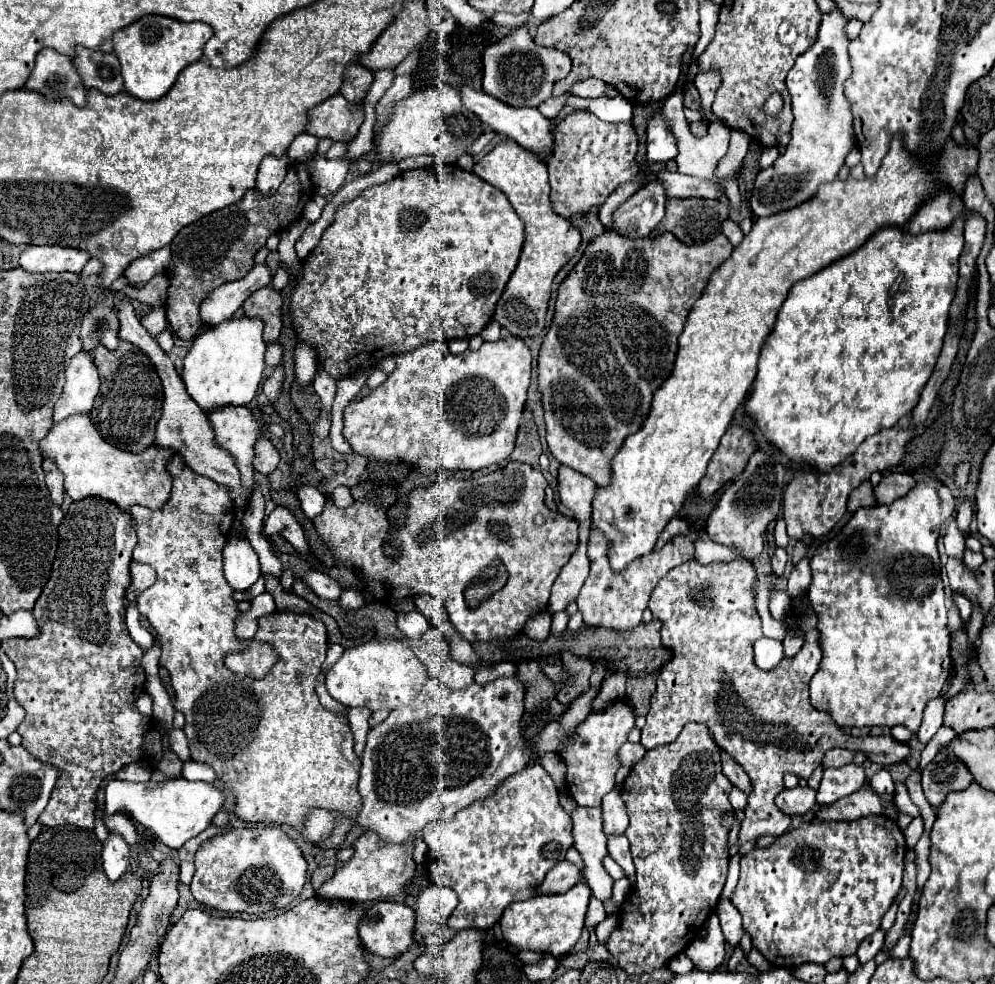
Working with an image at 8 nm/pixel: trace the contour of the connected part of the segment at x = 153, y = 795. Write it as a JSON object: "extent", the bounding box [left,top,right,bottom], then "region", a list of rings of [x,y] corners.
{"extent":[107,779,225,849],"region":[[[173,779],[163,783],[129,783],[129,781],[111,781],[107,785],[107,811],[125,811],[141,825],[149,827],[155,837],[171,849],[181,849],[185,841],[199,835],[213,823],[213,817],[223,809],[225,793],[205,781],[187,781]]]}

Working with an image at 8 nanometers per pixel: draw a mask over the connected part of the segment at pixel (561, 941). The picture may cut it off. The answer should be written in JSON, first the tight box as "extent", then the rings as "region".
{"extent":[499,883,591,957],"region":[[[577,883],[567,893],[559,895],[535,895],[527,901],[517,901],[509,905],[499,921],[503,937],[517,949],[547,951],[555,957],[567,955],[579,941],[583,931],[583,921],[589,905],[591,889],[587,883]]]}

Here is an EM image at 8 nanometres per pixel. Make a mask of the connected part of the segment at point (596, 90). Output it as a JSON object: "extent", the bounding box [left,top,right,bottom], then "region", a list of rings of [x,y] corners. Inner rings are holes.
{"extent":[569,78,605,98],"region":[[[589,78],[571,85],[569,93],[583,95],[584,98],[599,98],[605,93],[605,83],[599,79]]]}

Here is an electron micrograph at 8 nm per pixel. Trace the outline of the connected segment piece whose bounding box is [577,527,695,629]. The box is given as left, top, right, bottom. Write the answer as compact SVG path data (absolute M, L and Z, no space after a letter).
M591 527L587 555L591 561L591 573L577 597L579 611L583 613L583 621L593 627L607 627L607 629L633 629L641 623L641 615L647 607L647 601L659 583L661 577L665 577L673 567L683 565L693 559L695 547L693 541L687 535L677 535L673 541L667 541L663 549L651 551L645 557L637 557L637 561L631 561L625 571L615 573L609 565L609 541L605 535Z

